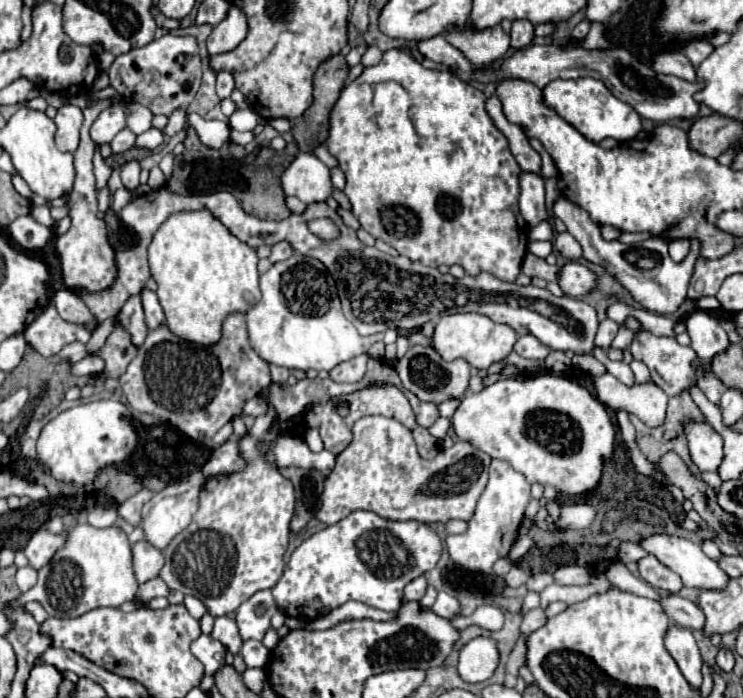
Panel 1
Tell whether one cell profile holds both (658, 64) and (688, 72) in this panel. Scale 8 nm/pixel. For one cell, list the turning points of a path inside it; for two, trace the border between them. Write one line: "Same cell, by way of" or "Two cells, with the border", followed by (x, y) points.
Same cell, by way of (673, 65)

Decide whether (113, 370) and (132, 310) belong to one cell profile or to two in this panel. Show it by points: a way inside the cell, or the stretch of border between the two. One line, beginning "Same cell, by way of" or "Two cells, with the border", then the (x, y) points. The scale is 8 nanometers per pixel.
Two cells, with the border (117, 323), (120, 326), (122, 326), (122, 328), (130, 335), (132, 344), (135, 347), (137, 347)

